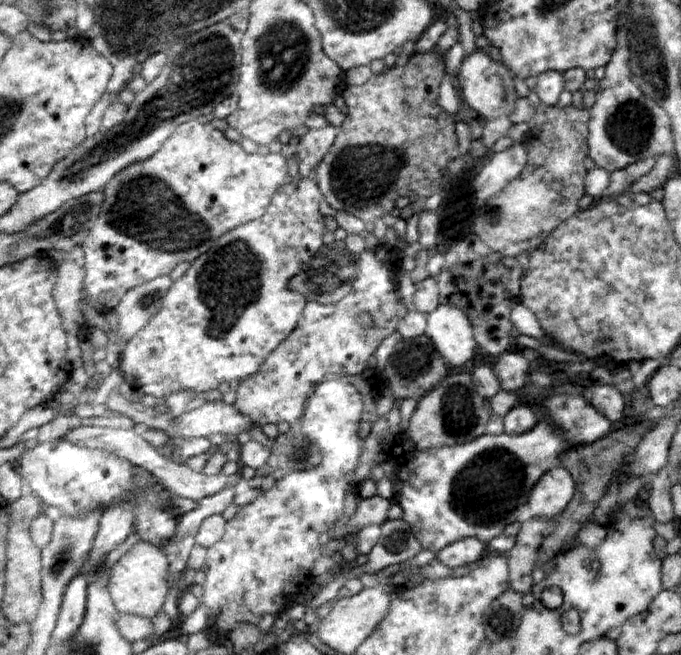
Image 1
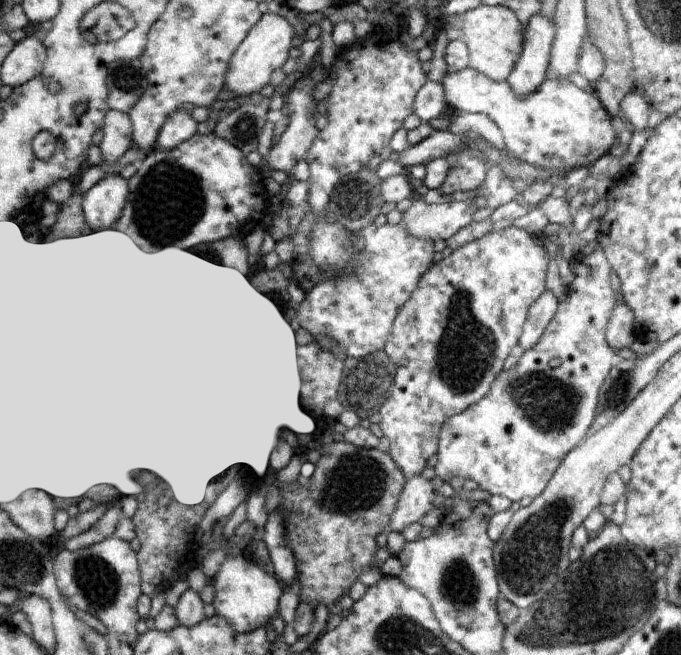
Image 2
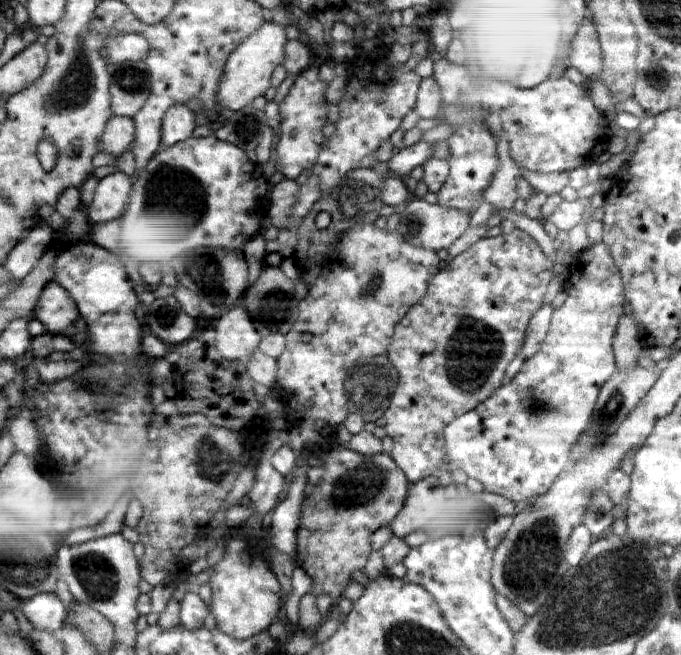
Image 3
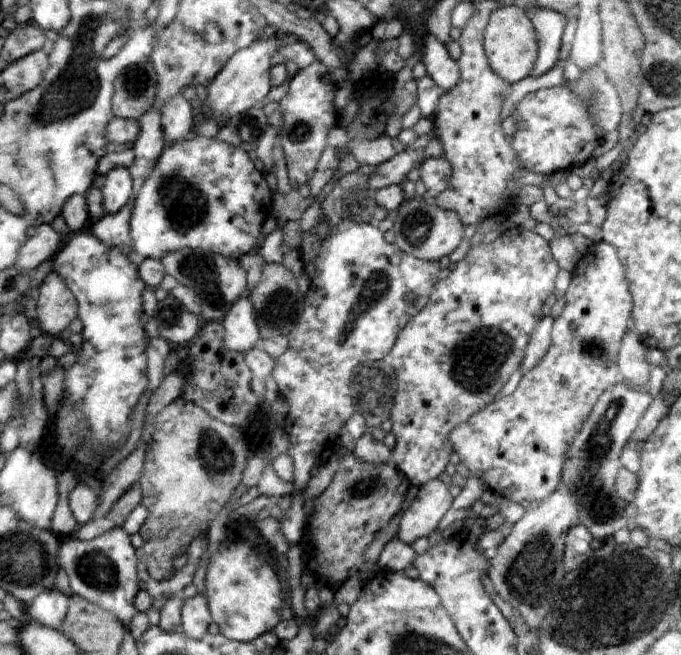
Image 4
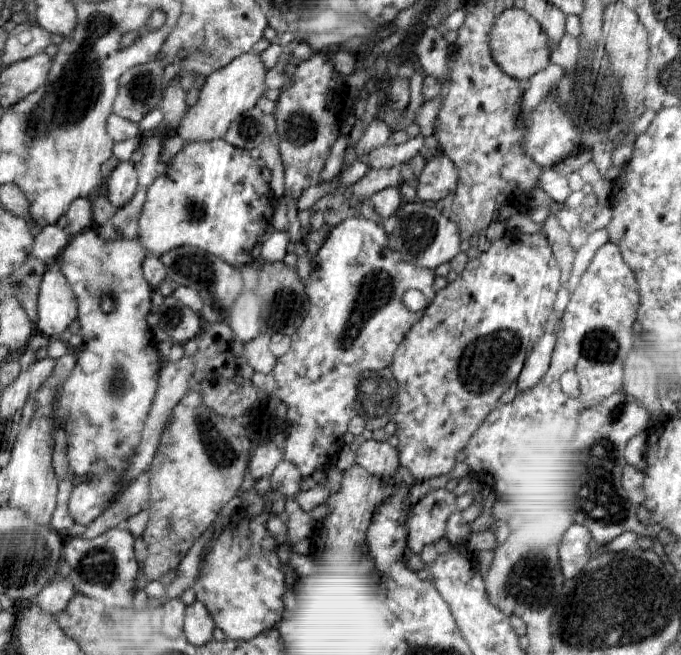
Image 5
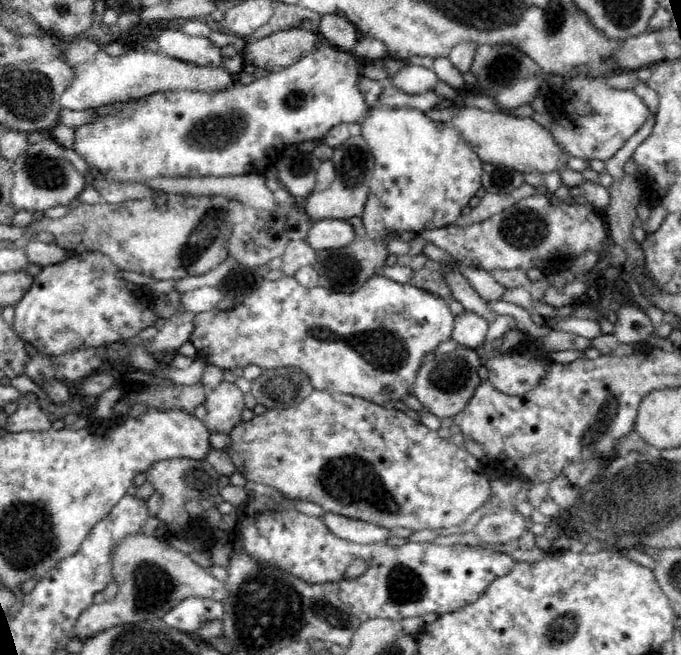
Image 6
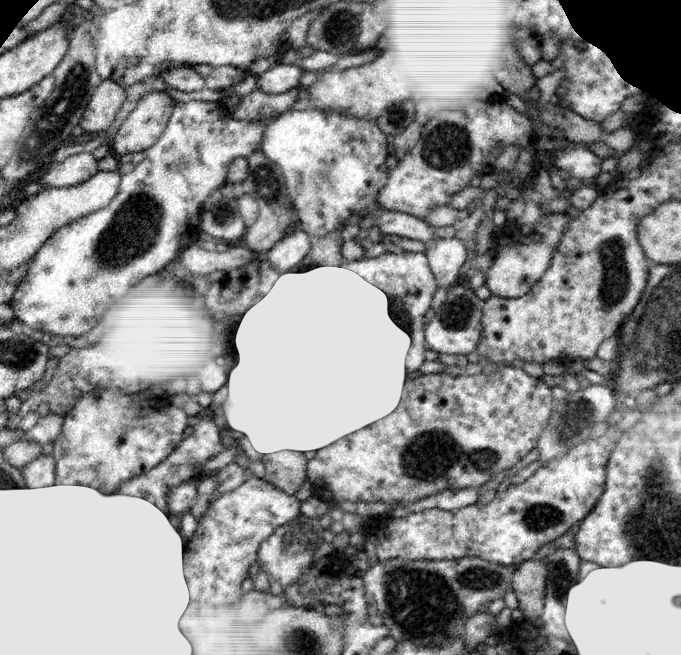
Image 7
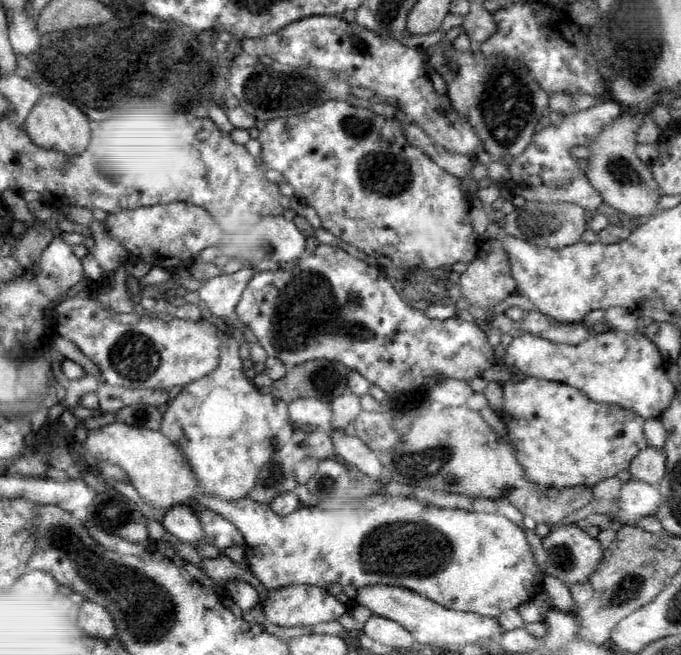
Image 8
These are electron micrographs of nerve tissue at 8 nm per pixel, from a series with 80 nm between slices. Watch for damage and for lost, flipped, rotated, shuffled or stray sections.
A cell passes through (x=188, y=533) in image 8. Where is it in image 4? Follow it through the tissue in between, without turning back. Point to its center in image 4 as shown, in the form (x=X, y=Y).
(x=118, y=189)

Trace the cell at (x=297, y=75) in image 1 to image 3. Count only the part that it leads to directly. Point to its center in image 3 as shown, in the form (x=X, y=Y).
(x=457, y=570)

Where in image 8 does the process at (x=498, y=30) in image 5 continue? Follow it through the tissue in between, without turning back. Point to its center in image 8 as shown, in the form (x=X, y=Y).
(x=53, y=122)

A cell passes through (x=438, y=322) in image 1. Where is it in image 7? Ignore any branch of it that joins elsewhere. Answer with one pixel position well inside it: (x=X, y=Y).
(x=288, y=254)

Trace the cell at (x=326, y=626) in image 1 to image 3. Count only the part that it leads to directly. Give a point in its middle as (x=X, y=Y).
(x=249, y=73)

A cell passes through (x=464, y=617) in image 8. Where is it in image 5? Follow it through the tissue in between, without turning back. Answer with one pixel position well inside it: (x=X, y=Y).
(x=27, y=483)

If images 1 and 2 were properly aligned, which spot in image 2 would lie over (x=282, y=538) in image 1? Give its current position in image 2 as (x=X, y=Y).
(x=354, y=109)

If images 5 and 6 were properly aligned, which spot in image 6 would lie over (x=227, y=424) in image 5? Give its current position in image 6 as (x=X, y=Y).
(x=214, y=249)

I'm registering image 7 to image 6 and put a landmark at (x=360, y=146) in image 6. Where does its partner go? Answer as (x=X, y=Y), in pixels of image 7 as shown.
(x=261, y=163)

